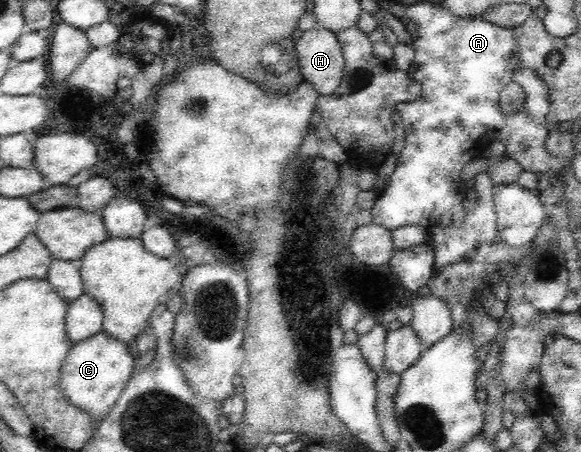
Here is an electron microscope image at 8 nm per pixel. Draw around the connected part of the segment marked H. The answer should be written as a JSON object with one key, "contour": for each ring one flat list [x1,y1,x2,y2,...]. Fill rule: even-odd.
{"contour":[[319,26,303,31,303,35,296,41,294,52,304,80,315,86,320,95,328,95,337,90,342,79,344,58,340,42,334,32]]}

